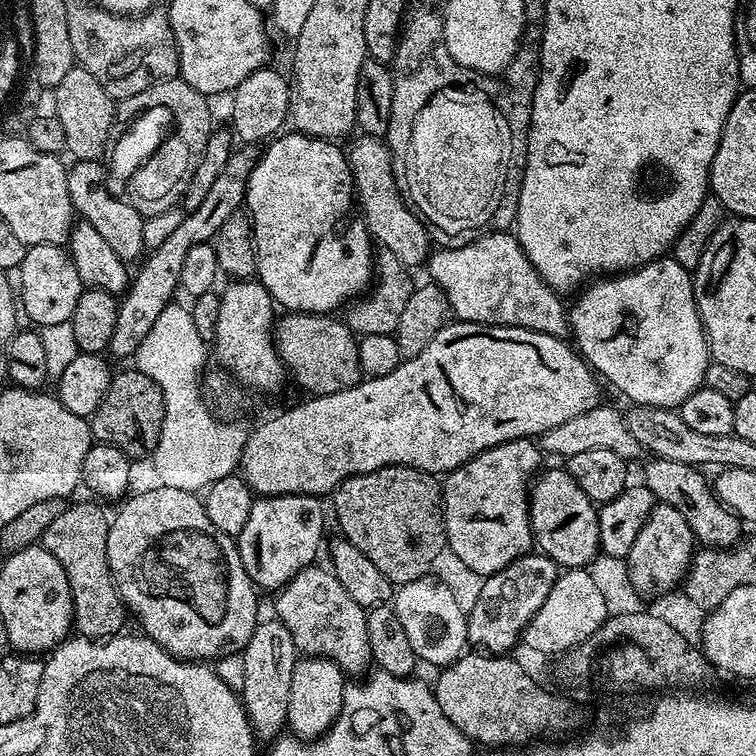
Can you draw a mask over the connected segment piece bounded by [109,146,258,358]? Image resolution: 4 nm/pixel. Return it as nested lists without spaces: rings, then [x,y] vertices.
[[[237,147],[233,151],[232,157],[226,162],[226,166],[222,166],[214,186],[210,186],[206,199],[182,218],[178,230],[170,233],[166,237],[166,242],[162,242],[157,248],[151,249],[147,253],[137,272],[135,269],[134,275],[117,305],[118,319],[115,322],[114,335],[109,344],[111,355],[128,356],[128,358],[135,355],[142,338],[146,338],[151,326],[154,326],[155,319],[165,309],[165,306],[173,303],[175,296],[172,295],[180,288],[182,261],[185,260],[188,251],[193,246],[209,243],[222,226],[222,222],[226,222],[226,218],[230,218],[230,214],[241,211],[244,194],[248,189],[248,179],[257,159],[258,152],[255,147]]]

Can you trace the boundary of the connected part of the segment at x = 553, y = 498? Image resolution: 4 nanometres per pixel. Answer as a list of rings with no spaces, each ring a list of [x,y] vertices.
[[[563,467],[541,471],[533,479],[528,493],[528,517],[535,547],[561,569],[588,568],[591,560],[601,555],[597,505],[582,494],[578,482]]]

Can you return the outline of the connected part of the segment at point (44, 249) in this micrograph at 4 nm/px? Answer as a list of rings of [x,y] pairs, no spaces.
[[[58,244],[31,245],[22,258],[18,269],[18,300],[22,305],[22,312],[33,320],[33,325],[45,328],[55,326],[57,322],[72,319],[74,306],[78,306],[78,298],[82,291],[80,275],[74,270],[74,262],[67,251]]]

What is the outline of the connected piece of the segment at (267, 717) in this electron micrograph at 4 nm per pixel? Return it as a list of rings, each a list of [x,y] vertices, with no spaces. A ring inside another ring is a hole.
[[[275,618],[261,619],[254,634],[250,634],[250,642],[242,650],[242,659],[244,677],[238,695],[253,733],[260,738],[267,732],[281,733],[288,723],[290,678],[294,678],[294,666],[298,659],[294,640],[283,622]]]

